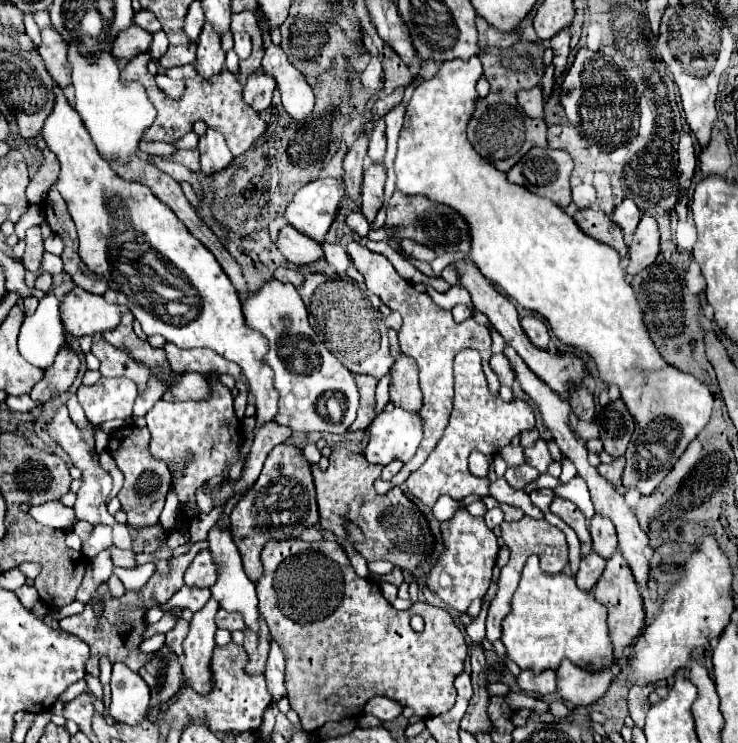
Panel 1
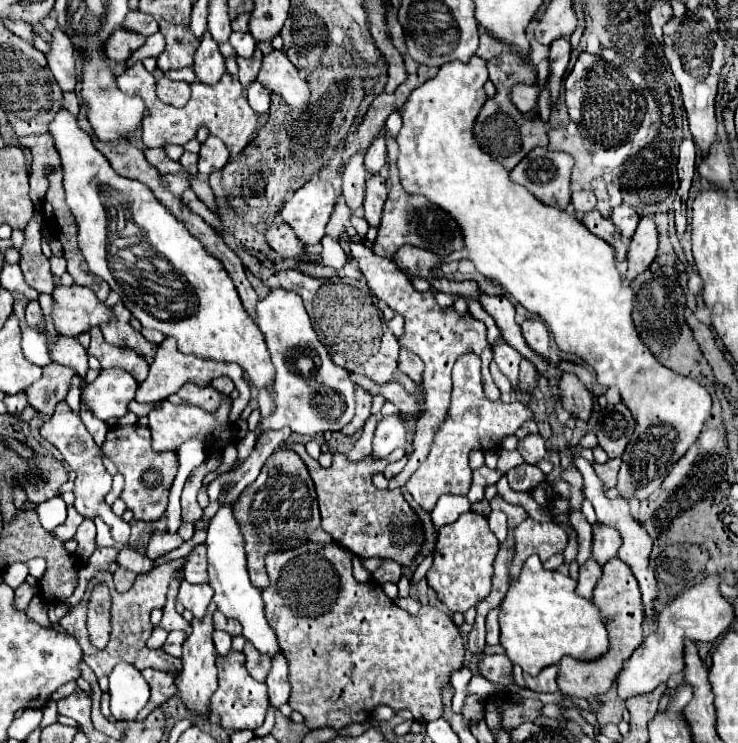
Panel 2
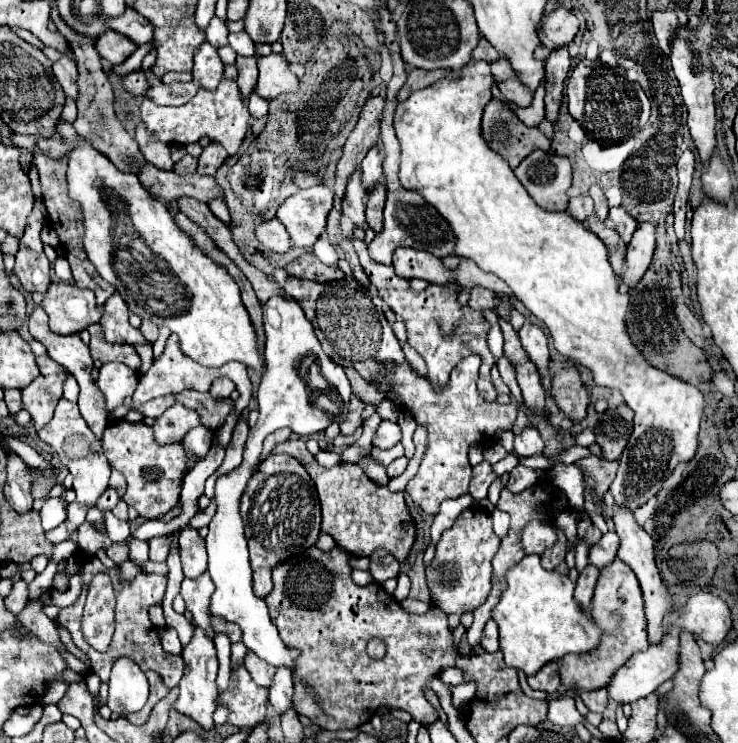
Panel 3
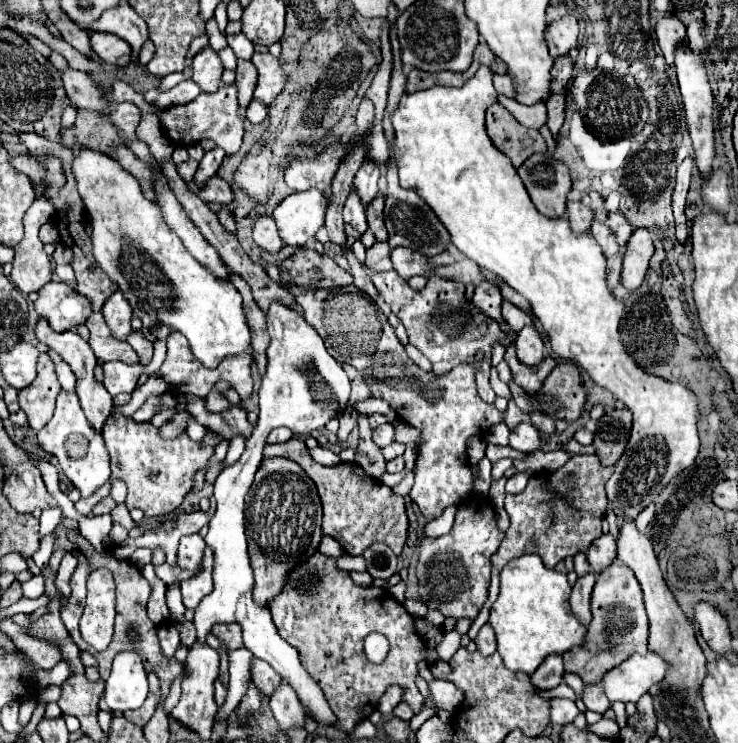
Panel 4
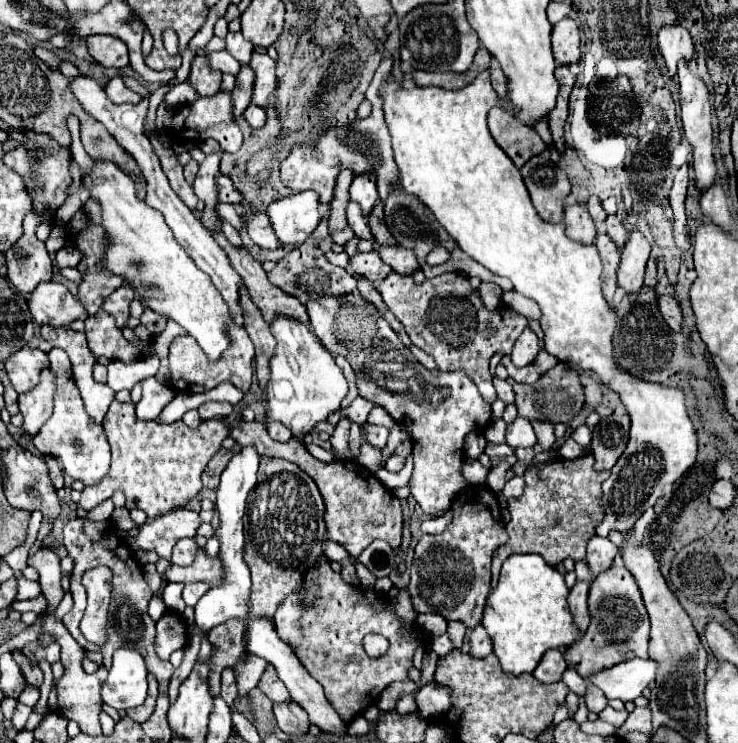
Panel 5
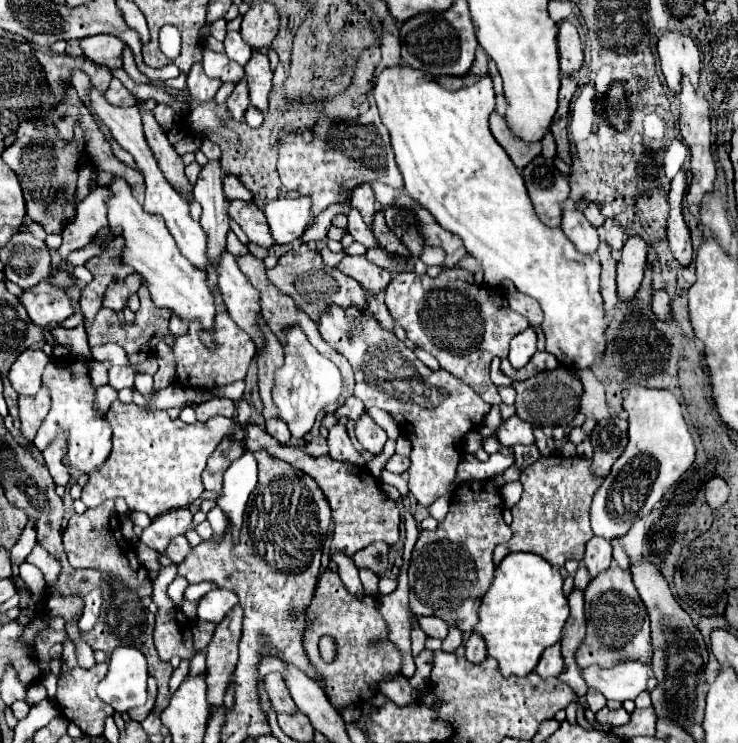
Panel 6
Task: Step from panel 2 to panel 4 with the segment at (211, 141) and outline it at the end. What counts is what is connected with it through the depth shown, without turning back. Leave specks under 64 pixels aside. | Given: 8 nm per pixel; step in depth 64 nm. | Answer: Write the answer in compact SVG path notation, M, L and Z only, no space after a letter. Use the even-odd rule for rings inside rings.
M212 148L212 150L208 150L208 152L204 154L204 158L200 160L200 166L198 166L198 170L196 170L196 182L204 182L204 180L208 180L210 176L214 176L216 170L218 170L218 166L222 164L224 156L226 156L226 152L224 152L222 148Z

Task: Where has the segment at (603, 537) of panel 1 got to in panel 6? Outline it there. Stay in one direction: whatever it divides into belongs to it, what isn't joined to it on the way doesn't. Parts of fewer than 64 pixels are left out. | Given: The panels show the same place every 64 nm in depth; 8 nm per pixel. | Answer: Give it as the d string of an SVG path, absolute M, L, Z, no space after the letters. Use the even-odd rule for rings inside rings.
M594 536L588 544L586 544L586 554L584 554L584 564L590 572L590 576L598 576L600 572L608 570L612 562L612 544L604 538Z

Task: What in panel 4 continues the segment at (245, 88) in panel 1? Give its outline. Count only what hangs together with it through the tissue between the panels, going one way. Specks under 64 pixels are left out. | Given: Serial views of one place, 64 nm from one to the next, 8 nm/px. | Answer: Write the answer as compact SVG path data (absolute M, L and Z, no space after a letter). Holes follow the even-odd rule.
M252 100L252 102L248 104L246 118L248 118L252 124L258 124L258 122L262 122L262 120L266 118L266 112L268 112L268 108L266 108L260 100Z

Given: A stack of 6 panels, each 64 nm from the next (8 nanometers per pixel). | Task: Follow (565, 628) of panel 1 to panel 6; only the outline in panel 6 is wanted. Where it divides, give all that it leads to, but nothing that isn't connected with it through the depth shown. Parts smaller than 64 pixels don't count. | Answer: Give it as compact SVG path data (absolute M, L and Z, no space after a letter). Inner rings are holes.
M512 552L508 558L500 562L496 568L494 582L490 586L490 592L484 594L482 606L480 606L480 622L476 624L476 632L480 632L488 644L488 656L496 658L500 664L500 672L504 676L526 676L530 674L542 652L548 646L554 646L562 640L562 630L568 620L568 600L562 590L564 578L556 568L552 568L542 556L536 556L532 552Z

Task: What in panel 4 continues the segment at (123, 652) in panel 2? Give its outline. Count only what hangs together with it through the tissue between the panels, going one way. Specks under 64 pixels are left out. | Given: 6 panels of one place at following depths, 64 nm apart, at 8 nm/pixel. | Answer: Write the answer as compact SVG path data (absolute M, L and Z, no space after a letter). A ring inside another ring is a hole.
M68 532L70 540L74 540L74 548L72 548L72 554L78 558L78 568L74 570L72 574L72 580L70 580L70 586L72 586L72 596L68 600L68 606L64 606L60 610L62 614L62 622L66 626L66 630L70 632L70 638L74 640L74 644L80 648L80 650L86 650L90 652L96 660L98 660L98 672L100 672L100 678L106 680L108 678L108 672L110 672L110 666L112 666L112 660L118 652L136 652L144 666L146 666L146 672L154 672L158 678L160 678L160 686L162 686L162 700L160 704L164 702L164 696L168 696L168 688L170 684L174 682L174 678L180 676L180 662L176 658L168 658L162 654L160 650L160 644L158 644L158 628L156 624L152 624L152 620L146 616L146 604L148 604L148 598L152 594L152 586L150 582L138 572L138 568L130 562L130 560L116 560L114 554L106 554L106 556L100 556L92 544L82 538L80 534L74 534L74 532ZM96 568L108 568L112 574L114 574L114 582L116 582L116 626L114 626L114 638L108 646L106 652L96 652L90 644L86 644L82 640L80 634L76 634L76 628L78 628L78 614L76 614L76 600L82 600L86 596L86 578L88 574L92 574Z

